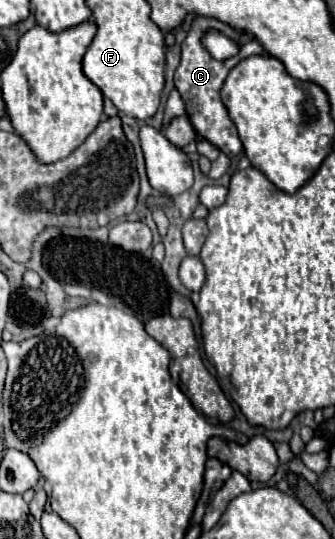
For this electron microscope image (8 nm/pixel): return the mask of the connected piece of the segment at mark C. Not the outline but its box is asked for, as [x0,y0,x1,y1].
[175,17,263,157]

